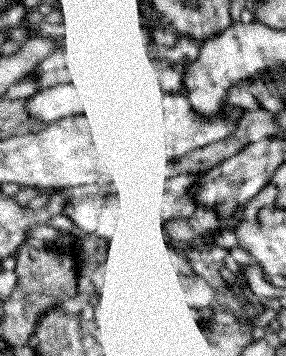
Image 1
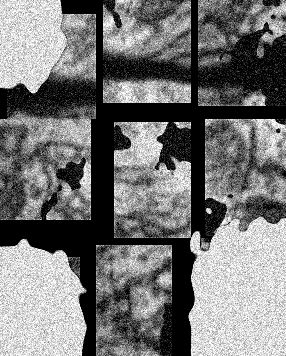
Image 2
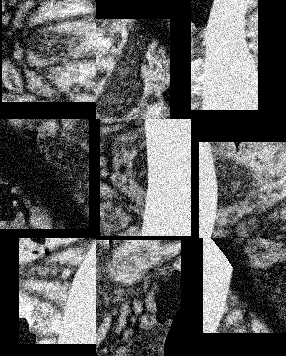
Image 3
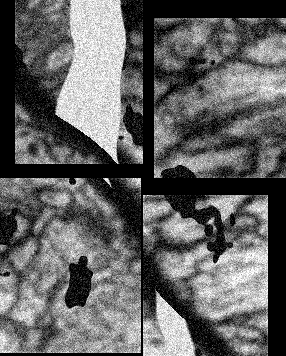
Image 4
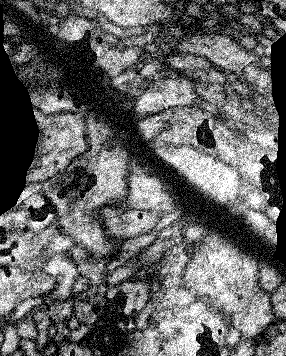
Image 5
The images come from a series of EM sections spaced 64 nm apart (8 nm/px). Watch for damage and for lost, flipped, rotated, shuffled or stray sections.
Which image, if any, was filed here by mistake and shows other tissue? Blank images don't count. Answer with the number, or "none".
3

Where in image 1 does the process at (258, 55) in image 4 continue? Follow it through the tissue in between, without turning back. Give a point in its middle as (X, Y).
(285, 11)

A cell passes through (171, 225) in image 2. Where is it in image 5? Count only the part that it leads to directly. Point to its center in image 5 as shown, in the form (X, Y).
(127, 224)

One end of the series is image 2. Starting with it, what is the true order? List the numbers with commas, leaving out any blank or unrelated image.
2, 5, 1, 4

